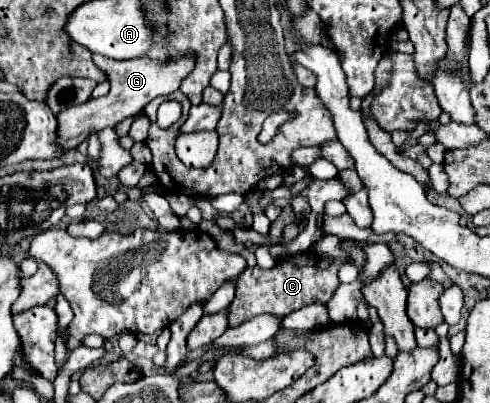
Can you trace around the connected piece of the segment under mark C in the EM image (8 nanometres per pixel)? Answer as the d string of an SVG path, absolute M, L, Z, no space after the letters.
M303 252L279 258L275 266L269 270L261 266L245 268L245 272L241 272L241 276L237 278L235 300L228 307L228 326L235 328L259 314L273 314L283 318L309 304L327 304L341 284L339 268L345 262L347 262L345 258L333 258L327 268L319 268L319 256Z

